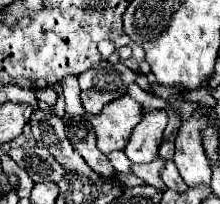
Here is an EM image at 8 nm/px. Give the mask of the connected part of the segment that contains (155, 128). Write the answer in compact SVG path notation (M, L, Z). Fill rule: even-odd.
M153 109L153 111L147 111L143 119L137 123L125 147L125 155L133 161L133 165L151 163L157 159L157 149L163 141L167 119L169 119L167 111Z

